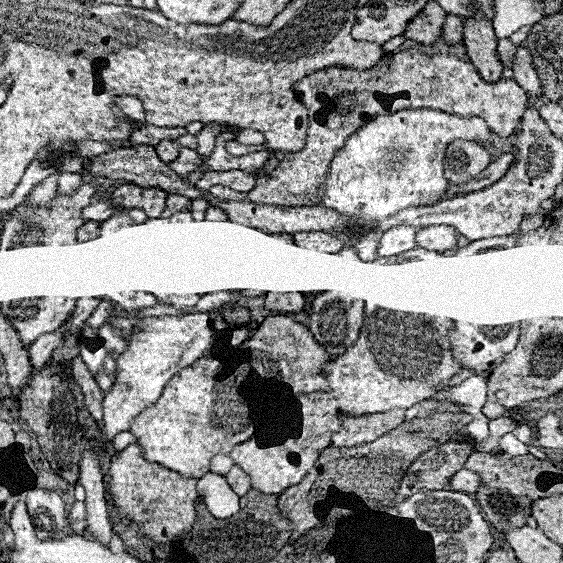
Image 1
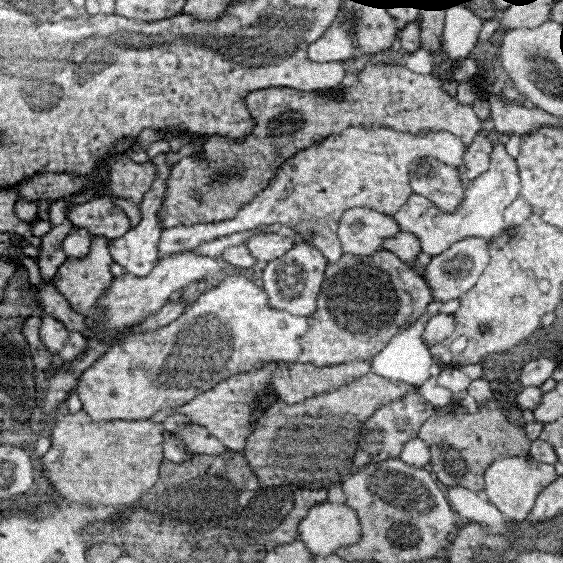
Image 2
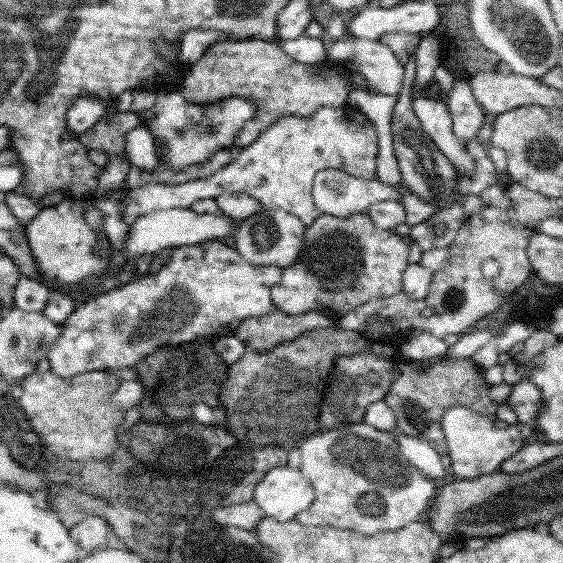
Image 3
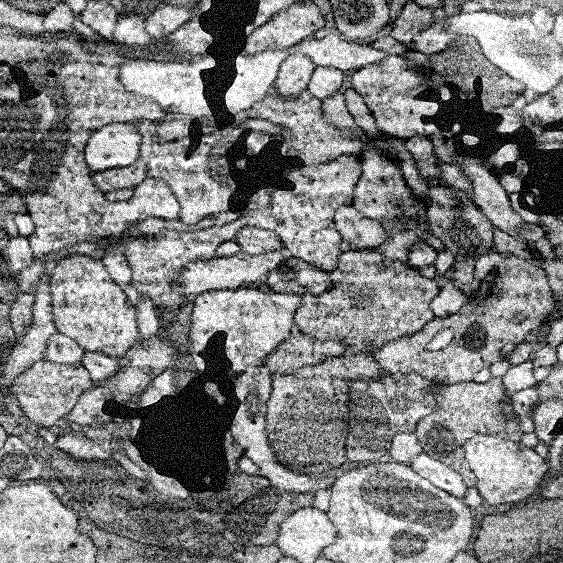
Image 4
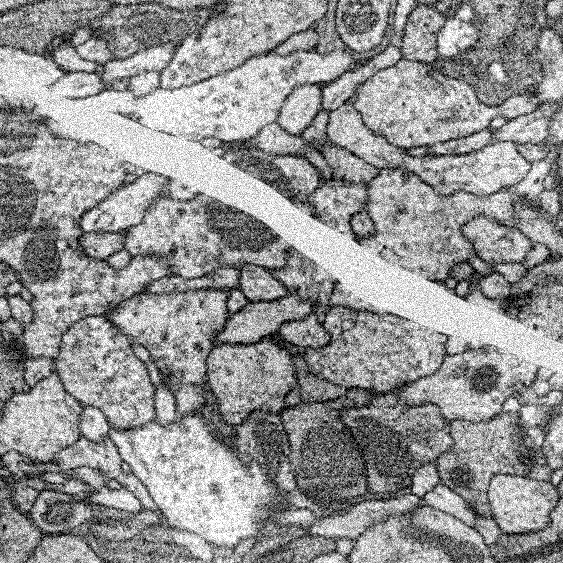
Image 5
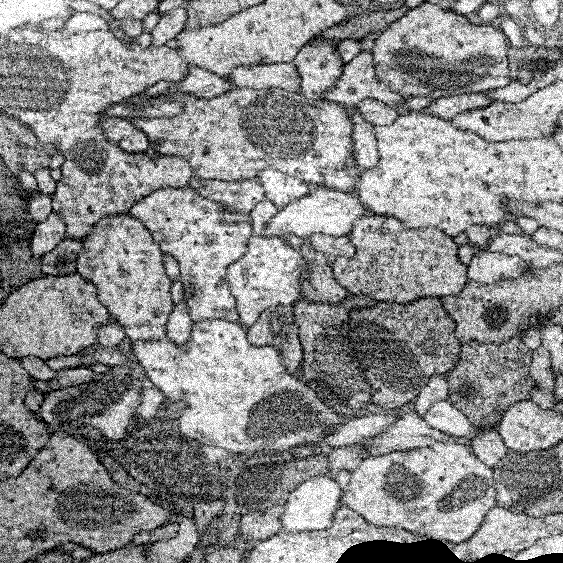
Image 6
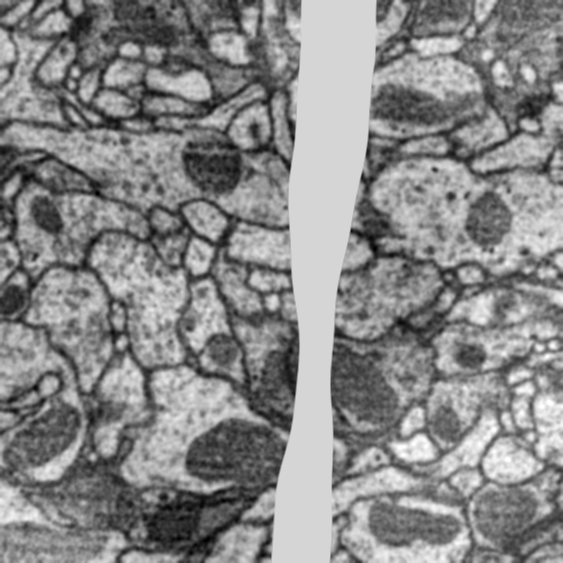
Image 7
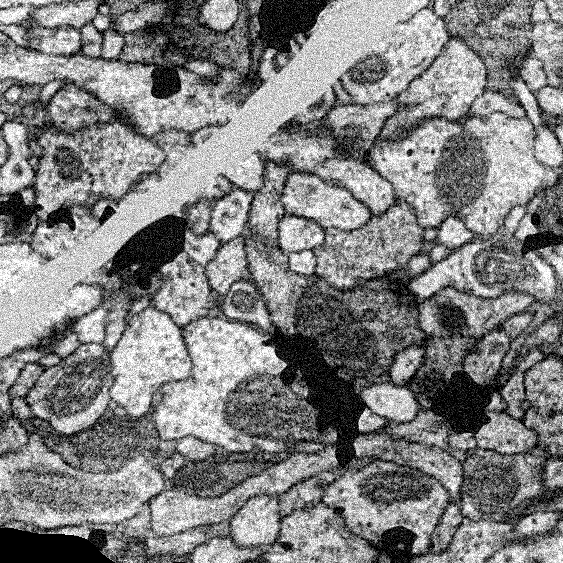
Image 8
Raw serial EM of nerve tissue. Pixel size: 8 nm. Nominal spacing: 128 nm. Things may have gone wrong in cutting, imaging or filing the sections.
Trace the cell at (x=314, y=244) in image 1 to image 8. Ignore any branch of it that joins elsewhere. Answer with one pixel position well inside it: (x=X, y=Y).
(x=244, y=170)

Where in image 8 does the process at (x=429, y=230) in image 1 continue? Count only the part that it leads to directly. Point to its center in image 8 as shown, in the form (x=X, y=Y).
(x=452, y=233)

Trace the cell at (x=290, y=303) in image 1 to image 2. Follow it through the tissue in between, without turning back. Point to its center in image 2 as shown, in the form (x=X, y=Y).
(x=238, y=256)

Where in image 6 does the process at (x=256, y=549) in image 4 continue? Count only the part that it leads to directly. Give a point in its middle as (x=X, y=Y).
(x=256, y=527)

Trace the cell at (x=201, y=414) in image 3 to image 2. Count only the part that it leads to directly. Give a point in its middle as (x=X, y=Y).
(x=199, y=441)

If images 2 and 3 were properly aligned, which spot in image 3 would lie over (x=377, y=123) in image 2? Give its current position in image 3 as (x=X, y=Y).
(x=357, y=87)

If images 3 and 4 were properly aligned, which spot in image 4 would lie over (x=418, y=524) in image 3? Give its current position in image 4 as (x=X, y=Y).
(x=453, y=558)

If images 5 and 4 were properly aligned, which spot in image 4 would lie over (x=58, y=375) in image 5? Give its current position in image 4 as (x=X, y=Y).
(x=43, y=311)

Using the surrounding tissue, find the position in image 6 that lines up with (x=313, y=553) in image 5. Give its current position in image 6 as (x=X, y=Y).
(x=316, y=471)

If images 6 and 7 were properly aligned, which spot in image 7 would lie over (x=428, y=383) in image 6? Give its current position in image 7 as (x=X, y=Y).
(x=409, y=421)

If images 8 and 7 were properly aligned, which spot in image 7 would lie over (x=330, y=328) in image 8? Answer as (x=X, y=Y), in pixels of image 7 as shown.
(x=339, y=373)

